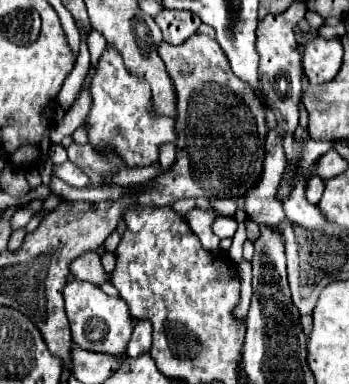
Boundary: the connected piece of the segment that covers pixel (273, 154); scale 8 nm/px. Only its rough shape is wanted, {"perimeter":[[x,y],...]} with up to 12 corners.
{"perimeter":[[277,132],[265,138],[261,182],[245,194],[259,226],[285,222],[277,190],[286,167]]}

